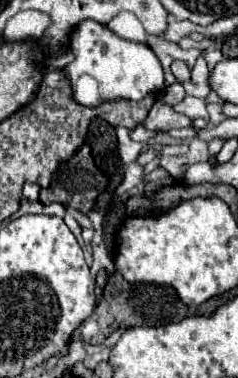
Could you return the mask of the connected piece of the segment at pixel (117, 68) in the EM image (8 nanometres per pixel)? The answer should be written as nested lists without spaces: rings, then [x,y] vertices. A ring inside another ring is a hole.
[[[85,21],[81,23],[81,27],[77,27],[77,31],[73,31],[71,51],[75,53],[75,61],[63,69],[65,75],[71,77],[71,83],[75,83],[81,75],[93,75],[99,83],[103,101],[139,101],[145,95],[149,95],[149,91],[157,89],[161,93],[165,89],[163,71],[157,55],[153,55],[153,51],[149,51],[147,45],[121,39],[109,27],[97,21]]]

